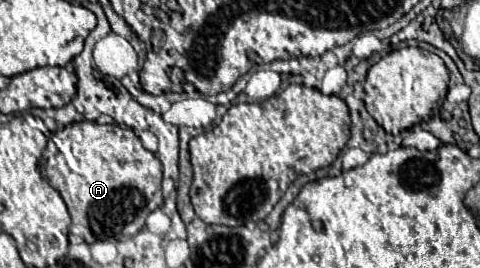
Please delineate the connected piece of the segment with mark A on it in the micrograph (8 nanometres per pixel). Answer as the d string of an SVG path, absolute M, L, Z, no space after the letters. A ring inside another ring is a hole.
M82 121L52 133L43 151L40 168L68 207L72 217L70 233L82 237L86 243L98 239L122 241L140 231L148 213L162 205L160 159L142 147L142 141L132 129L122 129L116 123L98 125Z

